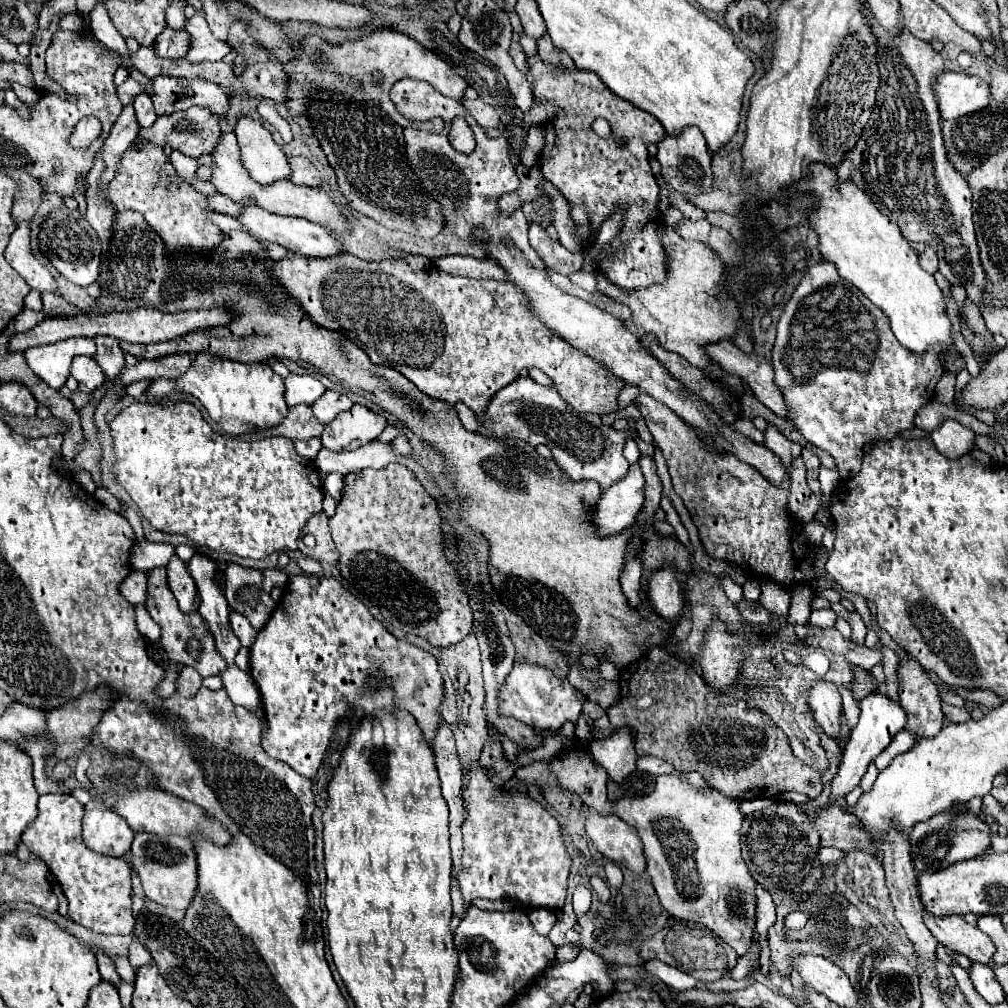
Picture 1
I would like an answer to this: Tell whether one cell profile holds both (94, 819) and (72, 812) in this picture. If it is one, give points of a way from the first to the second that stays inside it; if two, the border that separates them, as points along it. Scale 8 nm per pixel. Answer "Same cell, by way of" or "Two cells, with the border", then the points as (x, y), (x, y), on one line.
Two cells, with the border (84, 806), (82, 838), (85, 845), (91, 851), (96, 851), (106, 856), (127, 858)

